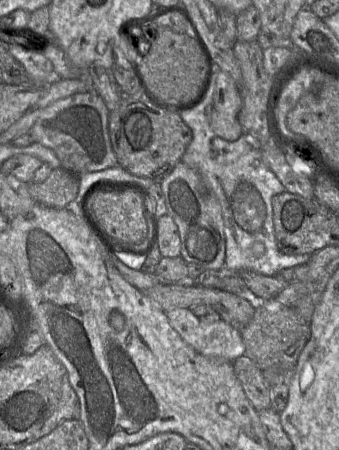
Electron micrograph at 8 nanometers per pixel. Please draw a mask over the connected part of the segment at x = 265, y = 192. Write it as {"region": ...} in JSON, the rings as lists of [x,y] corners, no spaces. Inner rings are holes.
{"region":[[[204,100],[194,108],[179,112],[184,123],[192,131],[192,140],[187,146],[181,161],[196,170],[211,188],[217,198],[223,217],[225,233],[225,269],[228,272],[250,270],[263,275],[273,276],[282,269],[306,264],[311,254],[285,254],[277,246],[274,223],[272,197],[285,192],[286,189],[274,172],[263,161],[261,144],[250,134],[242,134],[235,141],[226,141],[217,136],[211,129],[206,116]]]}

